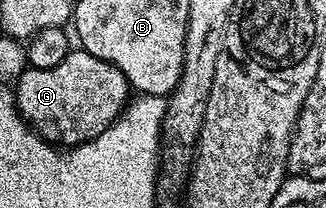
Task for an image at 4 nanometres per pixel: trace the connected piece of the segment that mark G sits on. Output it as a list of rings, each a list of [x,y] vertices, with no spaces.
[[[75,48],[56,67],[23,69],[16,79],[18,111],[27,126],[59,146],[82,145],[111,128],[132,97],[125,74],[112,63]]]

